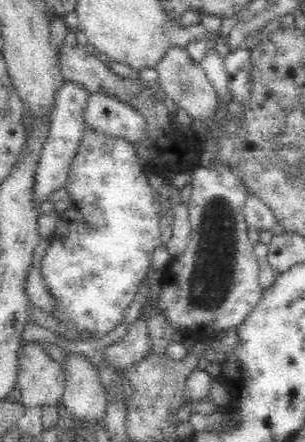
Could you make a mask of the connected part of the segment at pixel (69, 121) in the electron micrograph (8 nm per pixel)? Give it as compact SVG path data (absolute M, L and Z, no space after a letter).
M64 82L64 86L60 86L60 90L56 92L56 102L52 106L52 116L50 116L50 134L44 142L44 150L36 168L36 178L34 178L34 202L36 208L40 210L44 202L48 202L50 194L54 194L56 190L64 188L64 182L68 178L70 166L74 162L74 156L78 154L78 146L84 138L86 132L86 124L84 124L84 108L88 104L88 96L90 92L84 90L80 84L76 82Z

